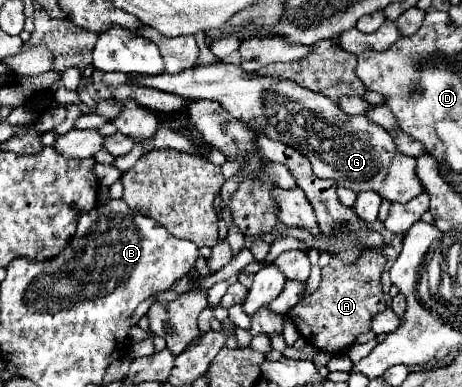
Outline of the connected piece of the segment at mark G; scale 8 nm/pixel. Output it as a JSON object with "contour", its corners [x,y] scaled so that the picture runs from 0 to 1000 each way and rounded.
{"contour":[[[448,163],[418,178],[392,183],[383,194],[344,199],[275,199],[262,186],[206,181],[197,196],[212,245],[223,256],[240,253],[240,240],[262,214],[297,214],[310,225],[331,225],[357,240],[374,240],[409,256],[465,256],[504,302],[539,318],[556,333],[569,323],[587,359],[608,359],[626,380],[639,380],[660,406],[669,406],[682,452],[725,463],[738,483],[764,494],[816,494],[829,514],[846,525],[881,525],[911,504],[920,483],[903,457],[903,411],[881,406],[859,390],[851,354],[816,318],[803,318],[781,297],[751,297],[716,256],[686,245],[643,214],[617,204],[574,204],[556,189],[530,189],[513,168],[496,163]]]}

